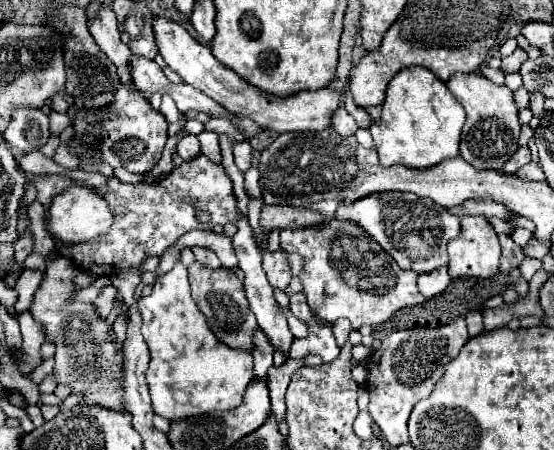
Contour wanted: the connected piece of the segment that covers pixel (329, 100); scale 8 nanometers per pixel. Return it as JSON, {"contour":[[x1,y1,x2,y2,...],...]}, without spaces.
{"contour":[[154,18,154,36,156,36,156,46,166,64,190,86,198,88,206,96,210,96,214,102,224,106,232,114,246,114,248,118,254,118,264,130,270,130,272,134,284,134,284,132,322,132,332,126,332,116,342,104,342,94,330,88,322,90,306,90,298,92,286,98,278,98,272,94,262,92,260,88,248,84,244,78,240,78,234,70,218,62,208,44,198,42,196,38,190,36,190,32,180,26,174,20,166,18]]}

